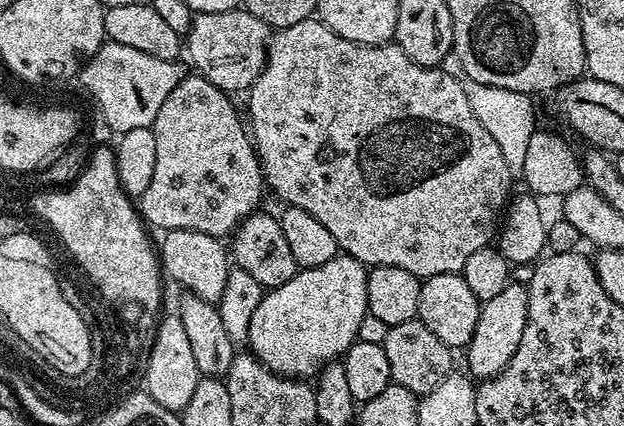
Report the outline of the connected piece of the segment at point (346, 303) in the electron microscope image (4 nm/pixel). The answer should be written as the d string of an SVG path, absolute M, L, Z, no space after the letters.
M339 253L324 265L295 271L284 285L269 288L248 325L245 342L250 343L249 354L277 375L317 376L323 363L345 355L357 340L360 321L368 314L367 274L365 263Z

